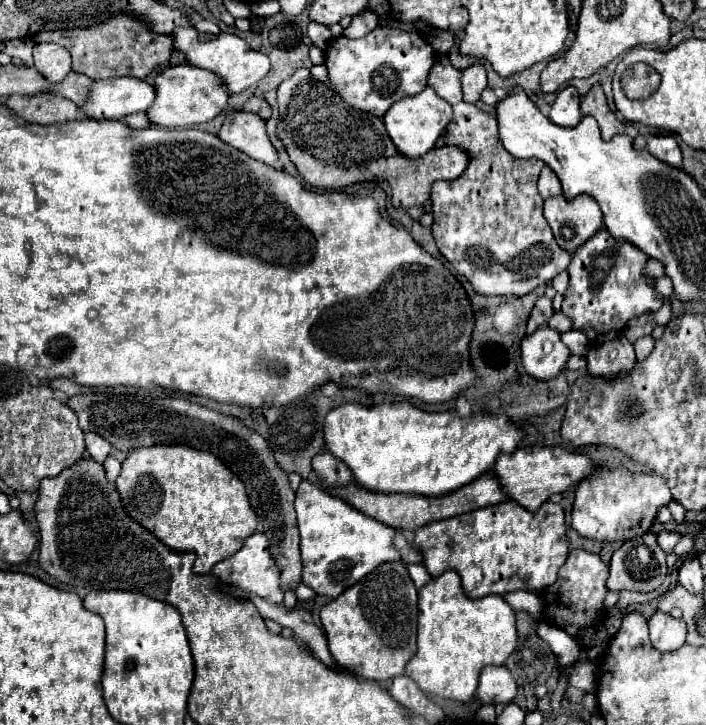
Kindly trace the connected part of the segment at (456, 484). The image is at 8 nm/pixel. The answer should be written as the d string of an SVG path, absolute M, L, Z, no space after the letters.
M405 402L379 404L371 408L365 408L361 404L343 404L327 414L323 434L325 450L351 468L353 478L361 488L379 494L417 494L429 498L447 496L479 478L495 466L501 452L511 454L523 438L523 432L507 416L477 414L461 418L457 412L427 414Z

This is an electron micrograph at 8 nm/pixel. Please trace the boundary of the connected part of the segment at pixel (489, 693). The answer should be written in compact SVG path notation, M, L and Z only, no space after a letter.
M487 666L481 672L477 698L483 704L511 702L517 696L517 682L505 666Z

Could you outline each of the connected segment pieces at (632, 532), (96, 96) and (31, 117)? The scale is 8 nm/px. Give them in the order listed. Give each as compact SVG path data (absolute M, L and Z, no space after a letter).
M607 470L593 480L579 484L573 502L573 528L599 542L627 542L643 536L653 526L661 508L671 502L671 492L655 472L631 474L627 470Z
M107 78L93 82L91 94L83 112L95 120L119 120L135 112L145 112L155 102L155 88L139 78Z
M11 96L5 104L23 120L41 126L77 118L77 106L71 100L57 96L33 96L33 98Z

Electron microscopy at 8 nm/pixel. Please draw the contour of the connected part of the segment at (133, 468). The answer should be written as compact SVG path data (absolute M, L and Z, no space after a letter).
M155 444L151 448L137 448L129 452L121 464L121 474L115 480L119 496L127 508L127 512L147 530L151 530L163 544L181 552L195 552L195 572L209 574L213 564L235 554L243 540L255 532L257 516L247 500L247 492L243 482L217 458L209 452L195 450L189 446L167 446Z

